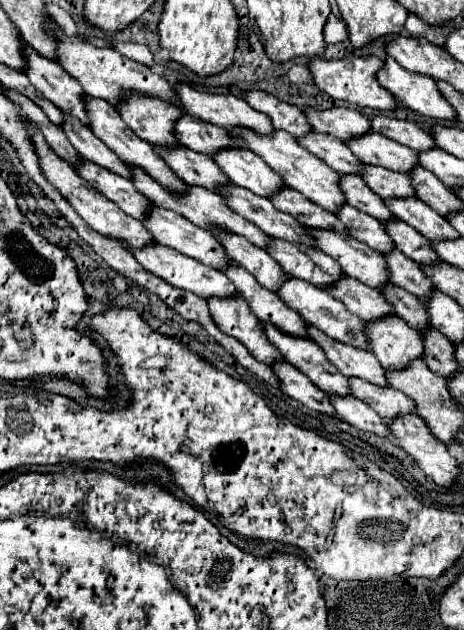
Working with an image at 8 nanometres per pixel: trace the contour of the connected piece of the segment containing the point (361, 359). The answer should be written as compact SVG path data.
M310 324L306 326L306 330L308 330L308 338L314 340L324 350L326 358L338 368L338 372L342 372L344 376L362 378L378 386L386 386L384 368L378 364L374 354L362 348L354 348L350 344L342 344L338 340L330 340L330 336L326 336L324 332L318 332L318 328Z

